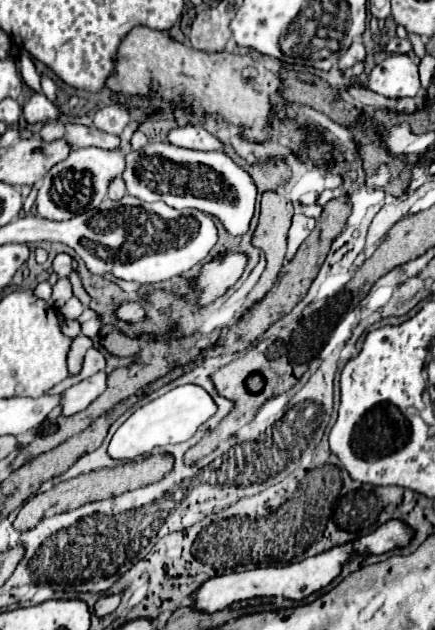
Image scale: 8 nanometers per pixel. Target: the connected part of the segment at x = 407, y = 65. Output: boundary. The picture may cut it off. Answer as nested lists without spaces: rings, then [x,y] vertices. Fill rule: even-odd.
[[[389,55],[383,63],[373,67],[365,87],[389,99],[415,97],[419,91],[417,65],[409,55]]]

